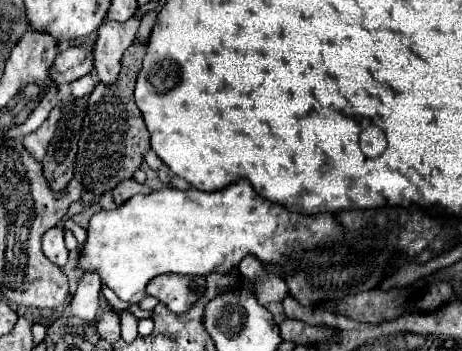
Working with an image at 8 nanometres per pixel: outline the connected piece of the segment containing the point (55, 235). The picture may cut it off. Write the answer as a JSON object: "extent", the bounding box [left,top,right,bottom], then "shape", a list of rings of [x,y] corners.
{"extent":[43,226,69,268],"shape":[[[53,226],[53,228],[49,228],[47,234],[43,234],[43,252],[59,268],[63,268],[67,264],[69,252],[63,242],[63,228],[61,226]]]}

